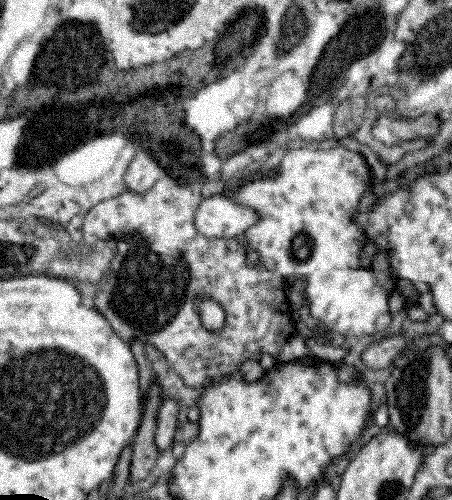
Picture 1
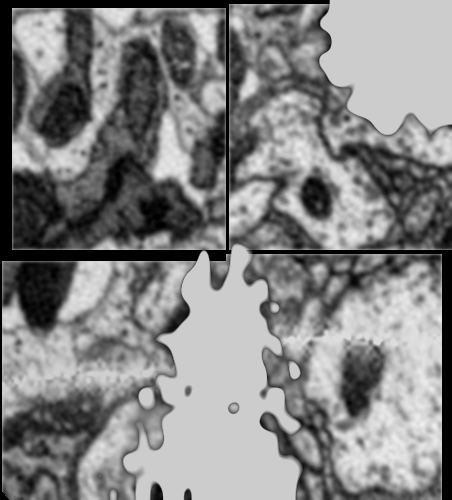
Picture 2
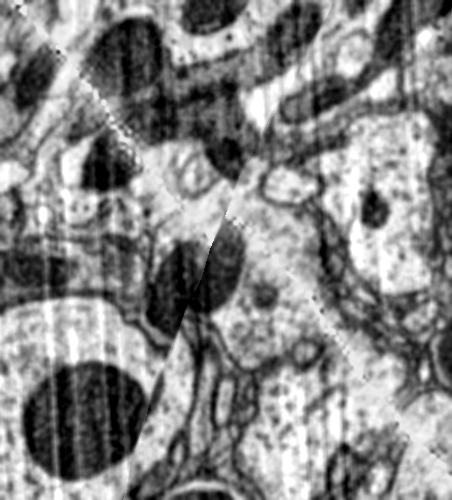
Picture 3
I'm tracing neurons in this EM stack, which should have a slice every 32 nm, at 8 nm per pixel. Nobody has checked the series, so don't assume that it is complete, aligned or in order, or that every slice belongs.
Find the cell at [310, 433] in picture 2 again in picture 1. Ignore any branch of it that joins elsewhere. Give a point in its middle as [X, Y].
[167, 414]

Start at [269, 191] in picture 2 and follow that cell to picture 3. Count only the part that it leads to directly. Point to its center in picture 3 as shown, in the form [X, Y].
[286, 185]

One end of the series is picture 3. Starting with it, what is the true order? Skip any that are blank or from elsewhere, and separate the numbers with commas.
3, 1, 2

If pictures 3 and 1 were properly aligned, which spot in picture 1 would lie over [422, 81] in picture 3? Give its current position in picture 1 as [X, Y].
[355, 117]

